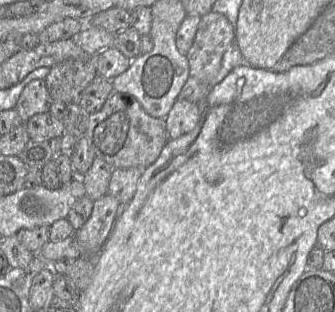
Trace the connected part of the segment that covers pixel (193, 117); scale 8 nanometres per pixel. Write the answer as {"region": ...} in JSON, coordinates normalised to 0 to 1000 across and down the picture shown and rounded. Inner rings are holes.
{"region":[[[525,321],[504,356],[496,385],[496,417],[504,446],[570,423],[597,385],[597,337],[552,321]]]}

